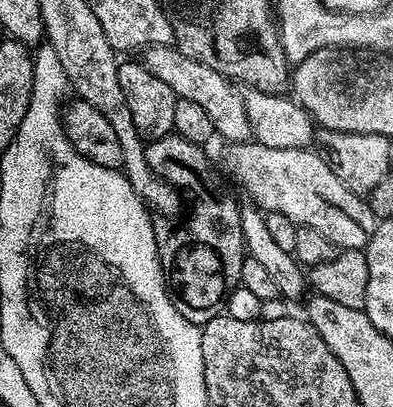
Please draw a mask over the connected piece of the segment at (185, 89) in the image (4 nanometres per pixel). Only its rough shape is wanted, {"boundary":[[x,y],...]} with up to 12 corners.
{"boundary":[[173,43],[144,63],[179,100],[196,102],[219,137],[251,139],[243,95]]}

